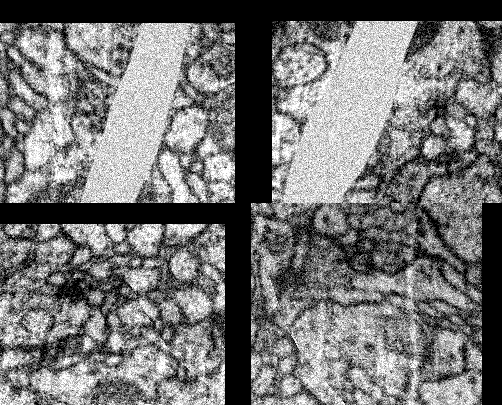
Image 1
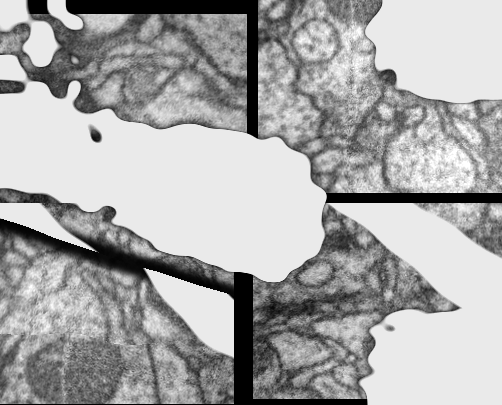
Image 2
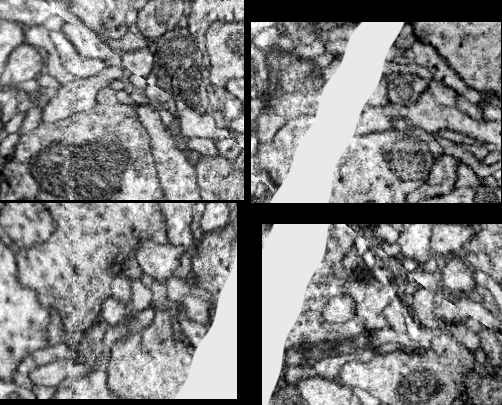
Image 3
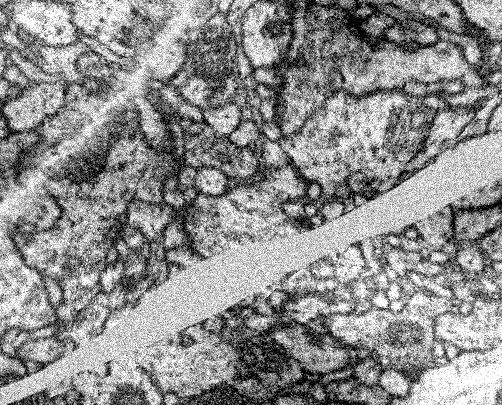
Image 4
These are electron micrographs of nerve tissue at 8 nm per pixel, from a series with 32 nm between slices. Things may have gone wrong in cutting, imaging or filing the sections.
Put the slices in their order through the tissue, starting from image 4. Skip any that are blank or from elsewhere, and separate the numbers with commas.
4, 1, 3, 2

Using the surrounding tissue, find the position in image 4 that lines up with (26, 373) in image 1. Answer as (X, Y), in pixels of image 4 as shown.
(325, 323)

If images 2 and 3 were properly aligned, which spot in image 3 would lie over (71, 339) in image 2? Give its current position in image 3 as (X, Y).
(69, 142)

